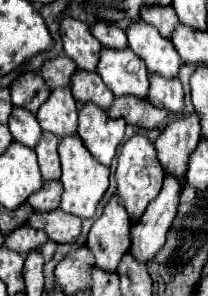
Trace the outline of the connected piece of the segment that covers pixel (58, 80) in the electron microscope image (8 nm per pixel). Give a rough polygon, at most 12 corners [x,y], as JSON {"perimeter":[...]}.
{"perimeter":[[60,56],[42,66],[50,88],[70,86],[76,64]]}

